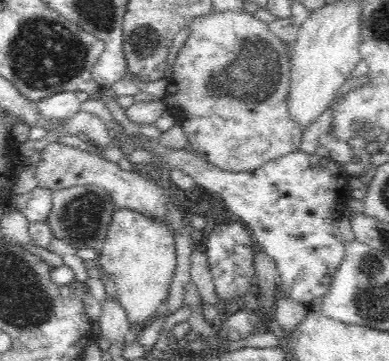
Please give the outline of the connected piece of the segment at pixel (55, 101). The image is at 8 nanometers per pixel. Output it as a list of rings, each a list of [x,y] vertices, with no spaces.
[[[62,92],[40,100],[36,107],[39,115],[45,120],[68,122],[81,111],[81,102],[76,98],[75,92]]]

